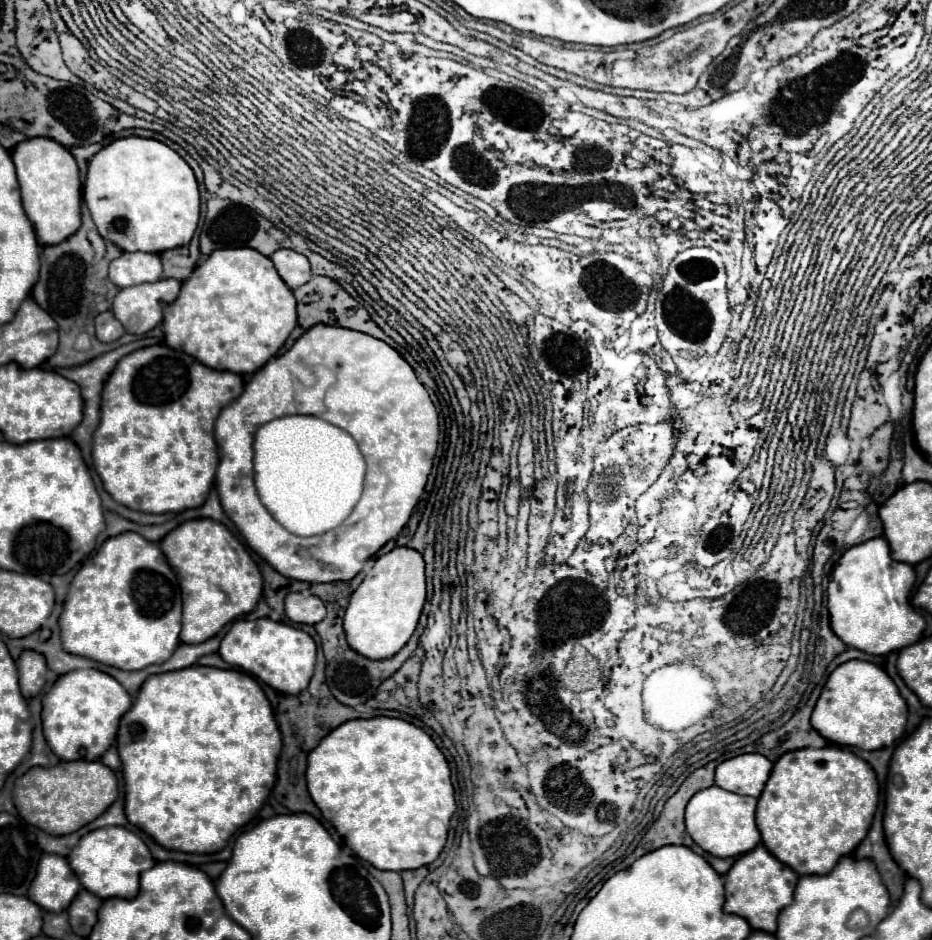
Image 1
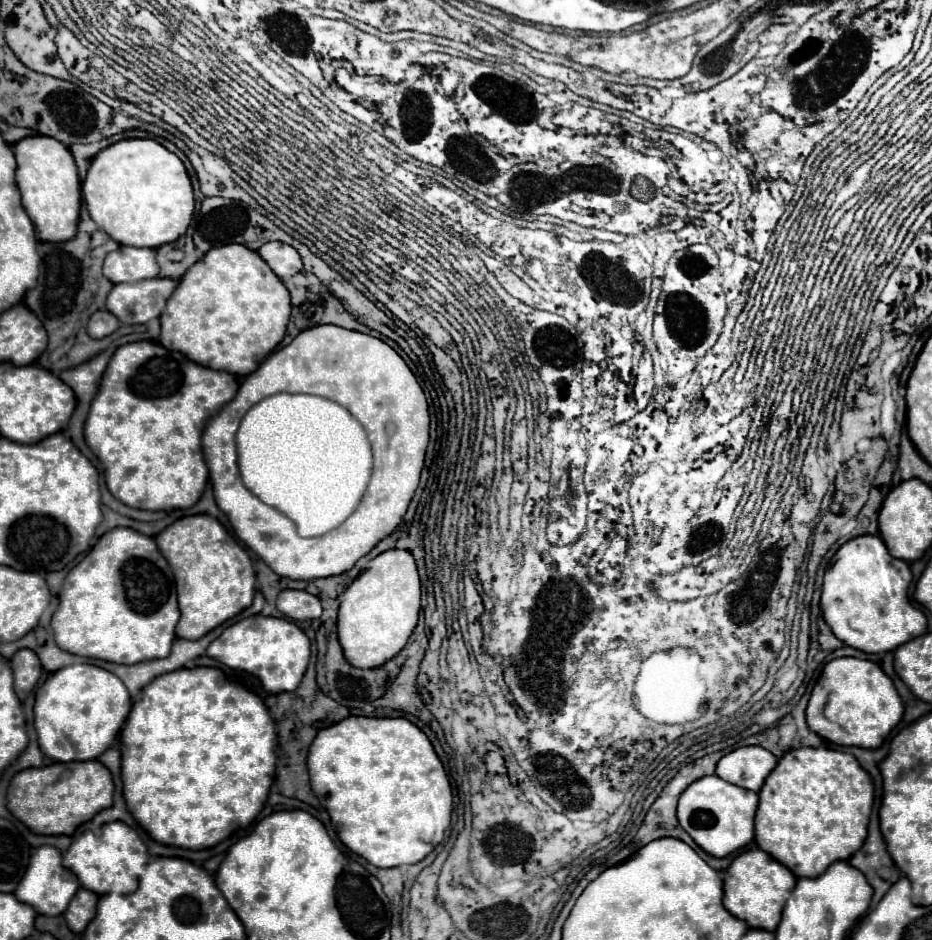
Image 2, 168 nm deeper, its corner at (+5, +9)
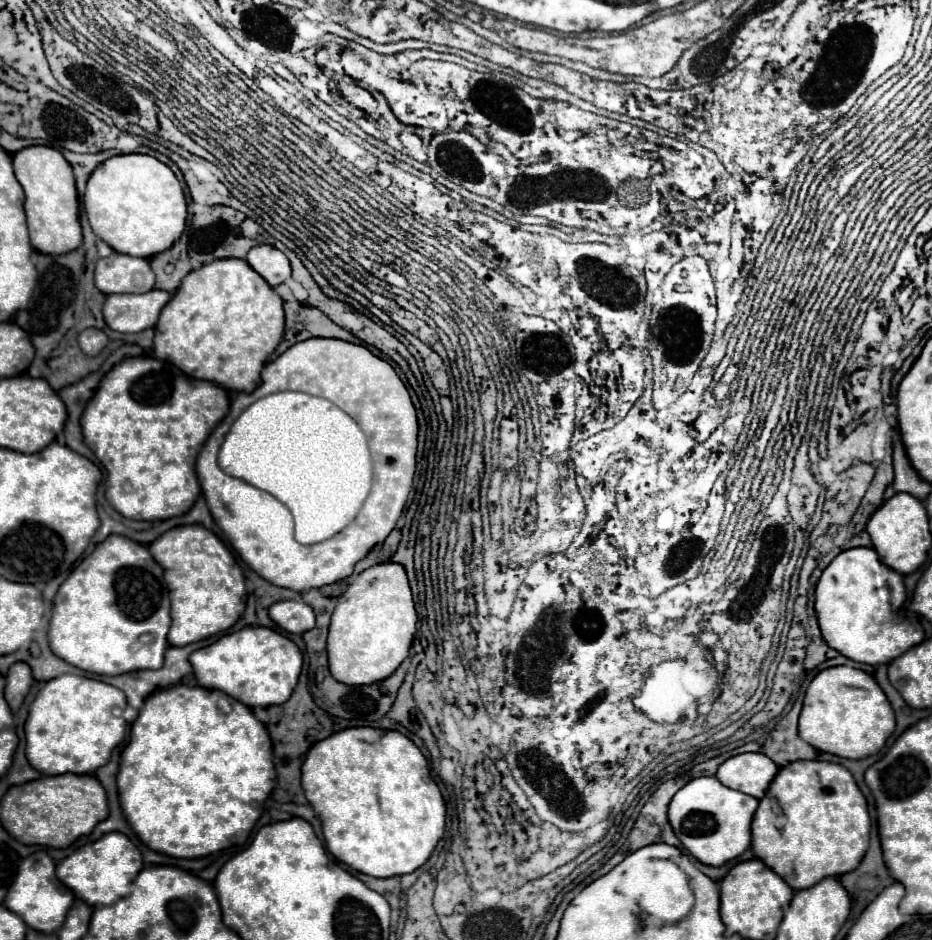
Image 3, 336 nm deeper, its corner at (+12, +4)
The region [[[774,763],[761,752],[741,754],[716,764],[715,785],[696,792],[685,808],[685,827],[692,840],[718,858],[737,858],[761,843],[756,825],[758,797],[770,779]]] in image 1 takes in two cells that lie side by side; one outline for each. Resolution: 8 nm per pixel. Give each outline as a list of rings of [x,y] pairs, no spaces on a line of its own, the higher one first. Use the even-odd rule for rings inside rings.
[[[761,752],[741,754],[716,764],[715,785],[728,792],[734,792],[756,799],[770,779],[774,763]]]
[[[712,785],[704,791],[696,792],[685,808],[685,827],[692,840],[708,854],[718,858],[737,858],[750,852],[761,843],[760,831],[756,825],[758,800],[728,792],[720,786]]]

